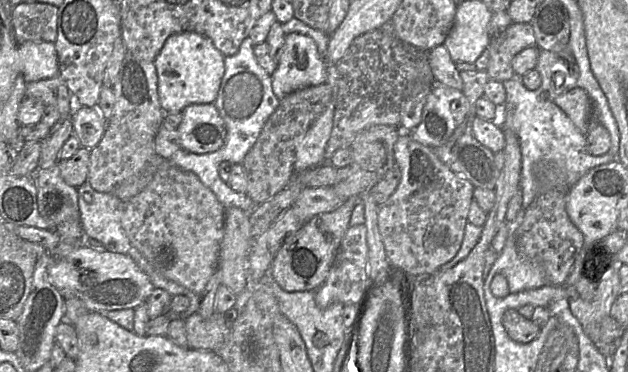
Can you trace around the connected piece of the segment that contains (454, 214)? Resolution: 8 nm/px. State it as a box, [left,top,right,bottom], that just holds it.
[377,131,475,276]

